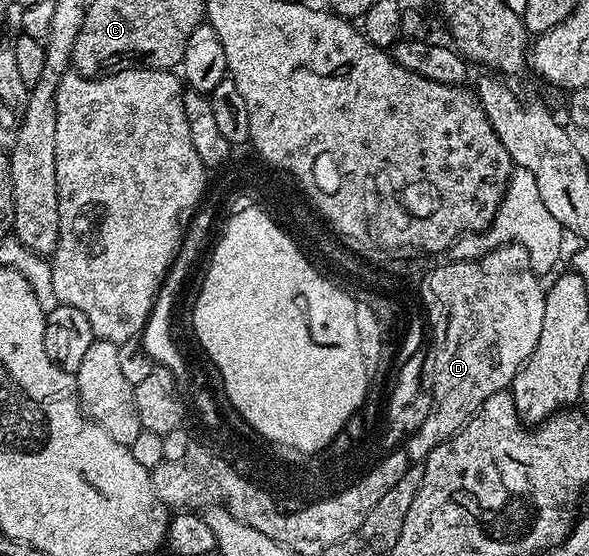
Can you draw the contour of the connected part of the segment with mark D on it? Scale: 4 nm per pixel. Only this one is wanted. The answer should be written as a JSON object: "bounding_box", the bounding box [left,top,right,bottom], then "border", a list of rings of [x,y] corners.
{"bounding_box":[404,245,546,463],"border":[[[501,245],[488,251],[480,259],[441,263],[424,277],[428,287],[425,292],[428,329],[434,332],[434,342],[428,348],[428,385],[434,392],[434,406],[430,414],[418,425],[414,434],[404,441],[404,452],[411,462],[421,463],[442,441],[463,429],[467,421],[478,412],[492,395],[509,390],[514,377],[524,363],[536,351],[536,339],[540,339],[540,327],[544,327],[544,303],[546,289],[532,271],[528,251],[519,245]]]}

